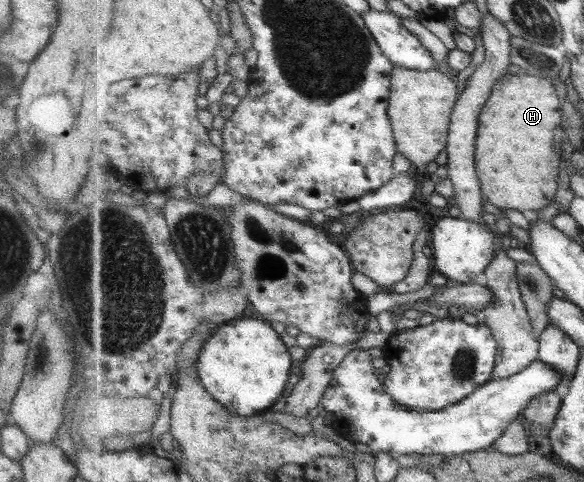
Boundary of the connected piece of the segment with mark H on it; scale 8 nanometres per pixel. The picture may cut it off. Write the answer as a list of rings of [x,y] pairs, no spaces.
[[[525,72],[517,74],[502,75],[502,78],[496,82],[492,95],[488,99],[488,103],[484,105],[482,113],[480,113],[480,135],[478,135],[478,143],[476,143],[476,165],[480,167],[480,181],[484,183],[484,195],[488,197],[488,201],[499,208],[506,211],[506,209],[515,209],[522,211],[540,211],[547,205],[552,204],[556,191],[558,191],[558,177],[560,177],[560,153],[562,153],[562,139],[564,139],[564,131],[562,131],[562,103],[560,95],[556,93],[556,87],[552,85],[551,78],[541,78]]]

